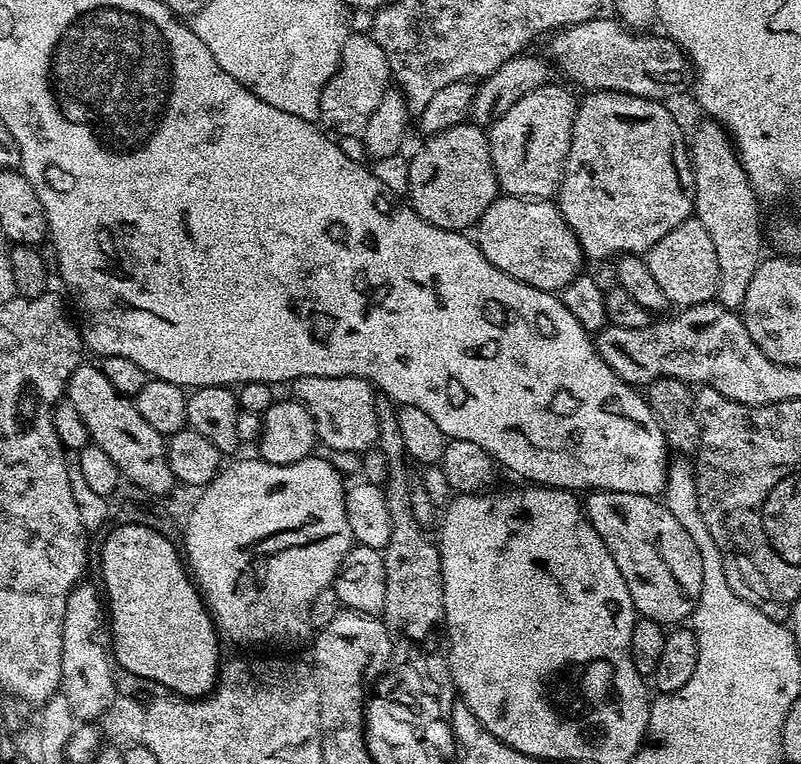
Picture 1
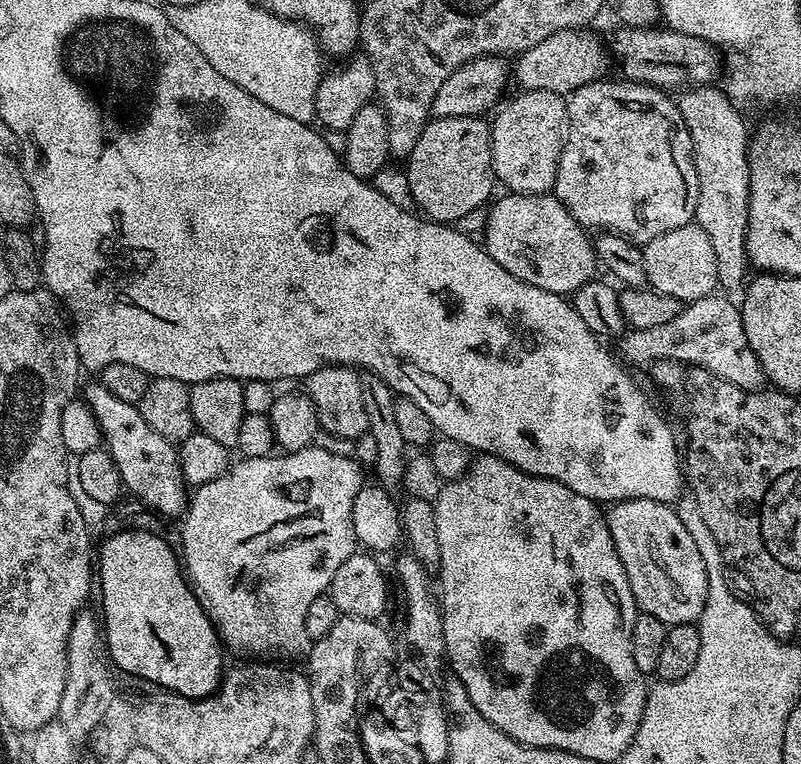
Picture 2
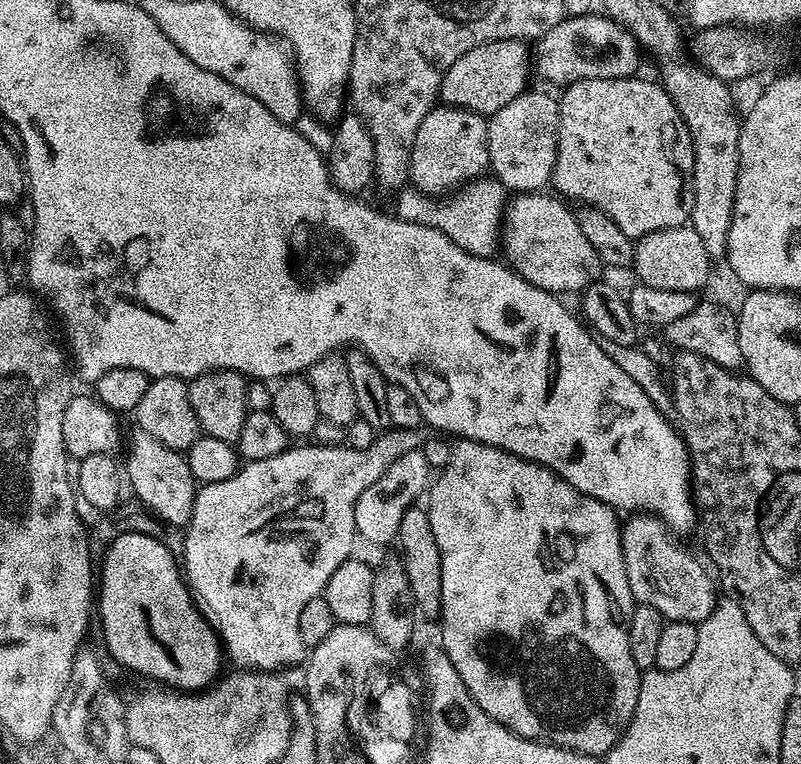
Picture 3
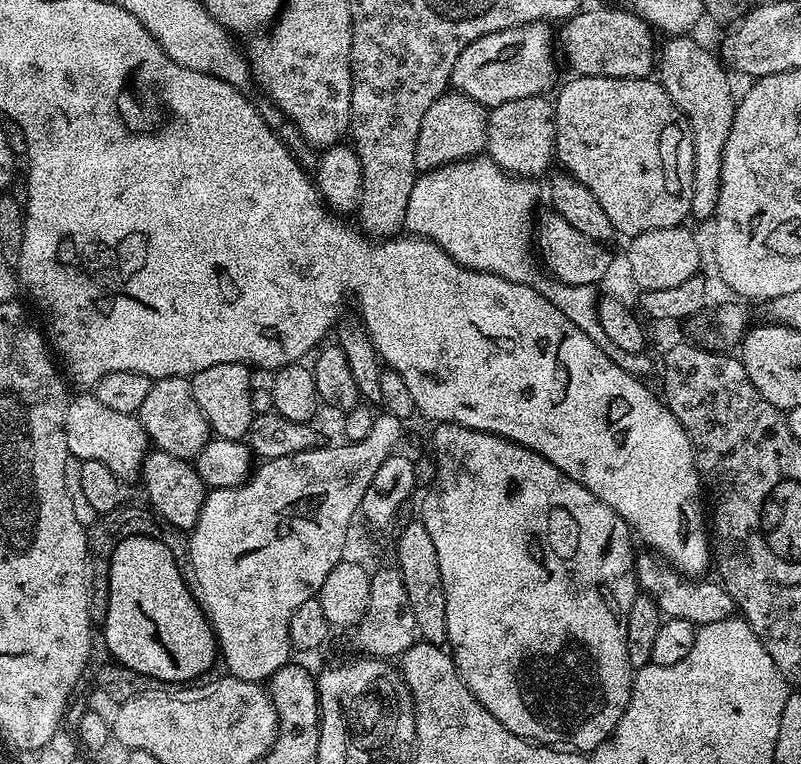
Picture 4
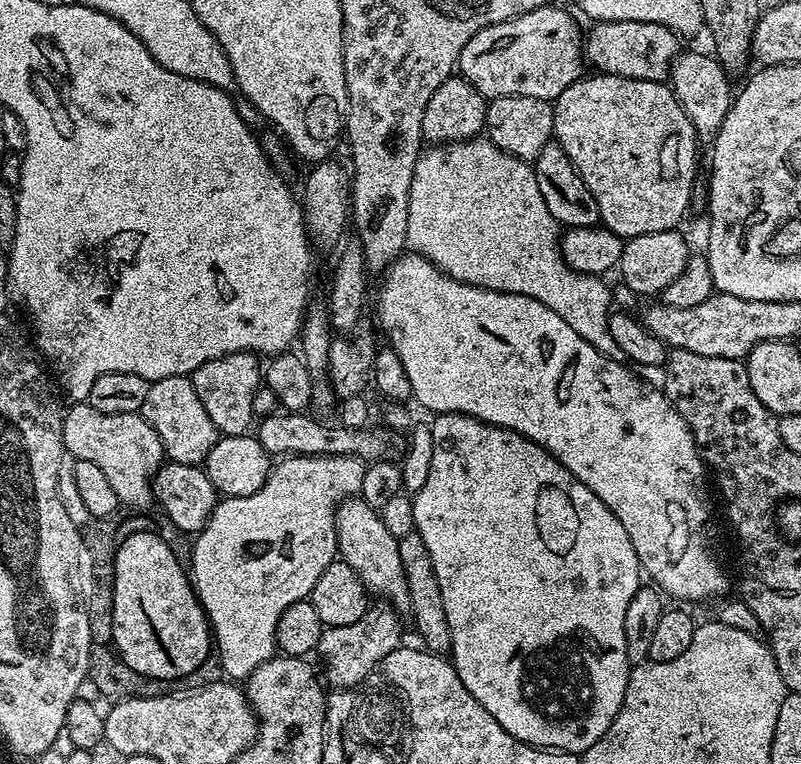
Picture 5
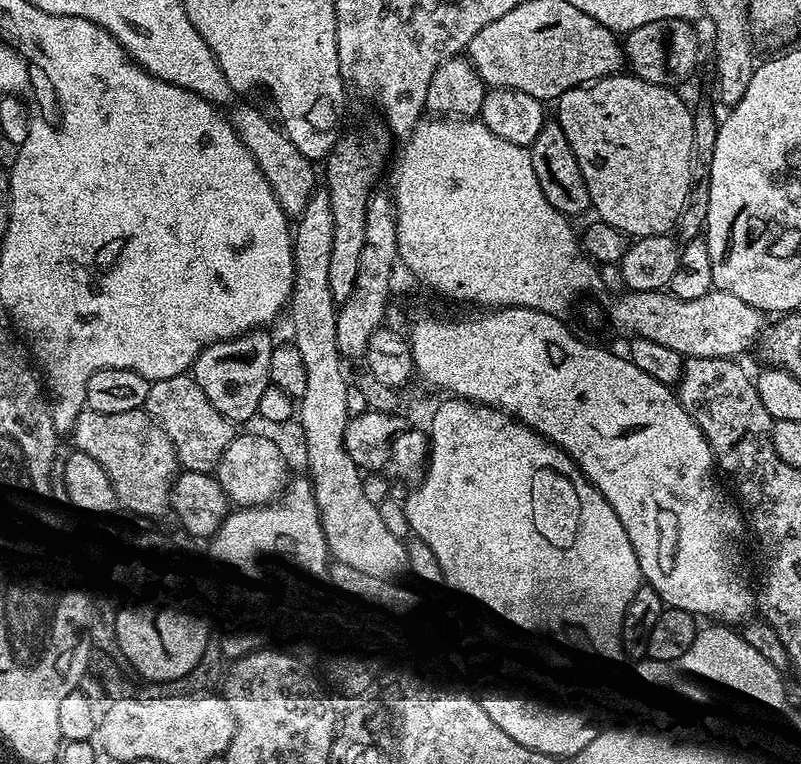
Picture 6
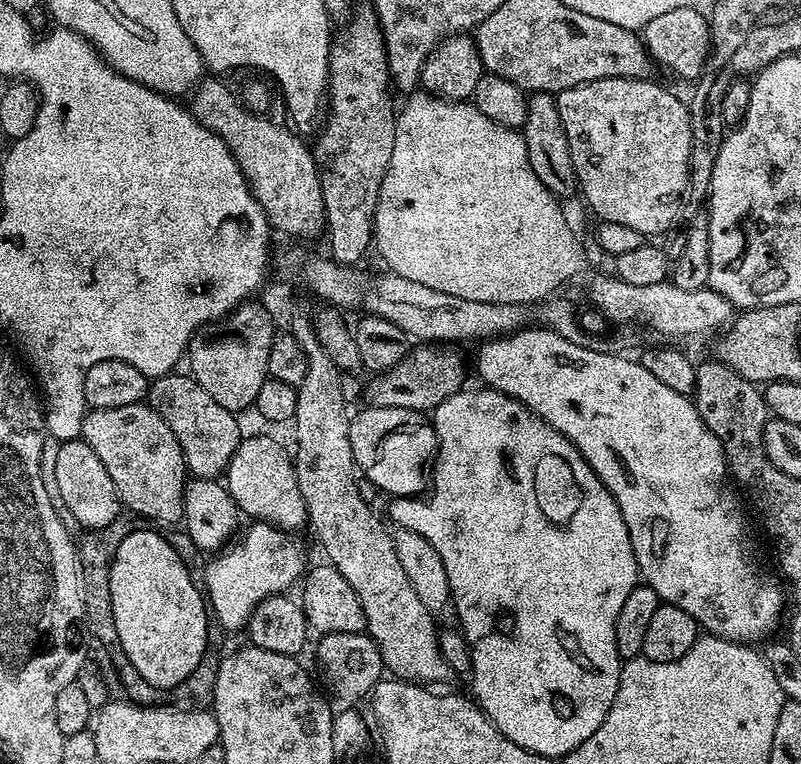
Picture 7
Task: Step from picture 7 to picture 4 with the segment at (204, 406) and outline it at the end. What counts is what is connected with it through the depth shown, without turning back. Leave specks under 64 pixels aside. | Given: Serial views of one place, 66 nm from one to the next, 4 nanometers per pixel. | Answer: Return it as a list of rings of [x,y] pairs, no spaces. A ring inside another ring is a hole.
[[[167,376],[152,381],[150,394],[146,394],[138,415],[149,441],[159,451],[174,454],[174,458],[195,461],[202,446],[209,442],[210,429],[206,422],[206,414],[198,410],[198,402],[194,402],[192,385],[183,376]]]

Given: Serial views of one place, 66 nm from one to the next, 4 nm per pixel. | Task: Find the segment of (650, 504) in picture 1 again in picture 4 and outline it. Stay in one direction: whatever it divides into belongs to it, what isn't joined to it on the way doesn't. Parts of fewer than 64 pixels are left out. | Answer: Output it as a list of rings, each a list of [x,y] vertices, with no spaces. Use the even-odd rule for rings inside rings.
[[[644,550],[641,553],[636,556],[636,582],[639,591],[649,596],[665,617],[682,618],[697,626],[733,619],[737,606],[723,584],[711,584],[708,578],[689,578],[663,563],[655,552]]]

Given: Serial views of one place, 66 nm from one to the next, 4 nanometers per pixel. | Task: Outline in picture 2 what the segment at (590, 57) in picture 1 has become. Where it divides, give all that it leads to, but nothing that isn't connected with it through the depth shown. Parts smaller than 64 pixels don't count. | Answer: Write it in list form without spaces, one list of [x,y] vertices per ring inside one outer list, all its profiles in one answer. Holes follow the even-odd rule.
[[[667,26],[650,28],[617,27],[617,32],[610,40],[610,52],[620,63],[623,79],[628,82],[660,82],[684,84],[680,86],[704,86],[721,75],[721,53],[702,38],[682,34]]]

